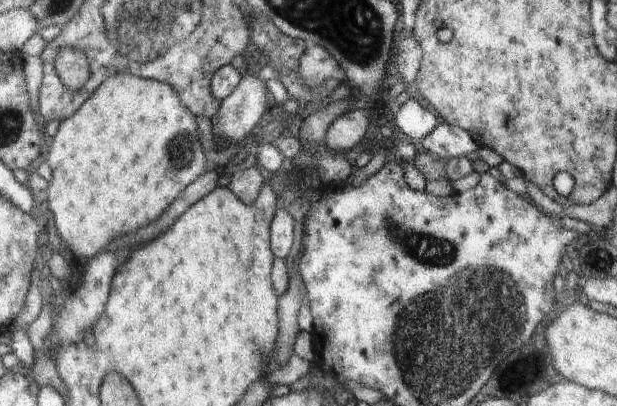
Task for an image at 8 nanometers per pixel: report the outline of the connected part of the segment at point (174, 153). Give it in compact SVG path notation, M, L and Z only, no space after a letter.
M114 74L114 76L108 76L100 84L100 88L96 88L96 92L74 112L74 116L70 116L68 120L61 122L56 136L48 139L48 153L43 160L50 164L52 180L48 183L48 188L42 194L42 197L48 196L50 210L52 210L54 220L56 220L56 231L60 234L63 245L74 255L74 260L77 260L78 257L90 260L100 253L100 248L108 240L112 240L114 236L118 238L122 234L134 232L140 226L146 226L148 222L154 222L168 208L168 204L182 194L184 188L193 180L196 180L206 168L209 168L205 150L198 136L198 131L199 128L196 125L195 116L182 104L182 100L178 98L178 92L172 86L163 82L156 82L156 80L152 79L130 76L130 74Z

